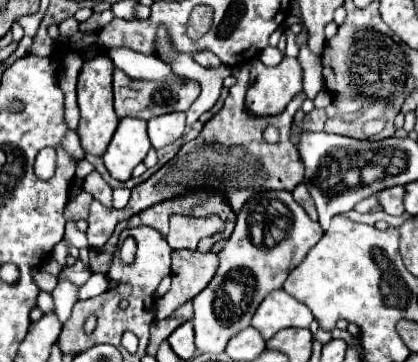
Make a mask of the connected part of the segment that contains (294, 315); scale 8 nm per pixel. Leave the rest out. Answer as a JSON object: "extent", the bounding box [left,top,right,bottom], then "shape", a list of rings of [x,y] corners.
{"extent":[251,289,313,339],"shape":[[[283,289],[269,293],[253,315],[251,325],[265,337],[271,339],[285,327],[309,327],[313,313],[307,305],[285,293]]]}

